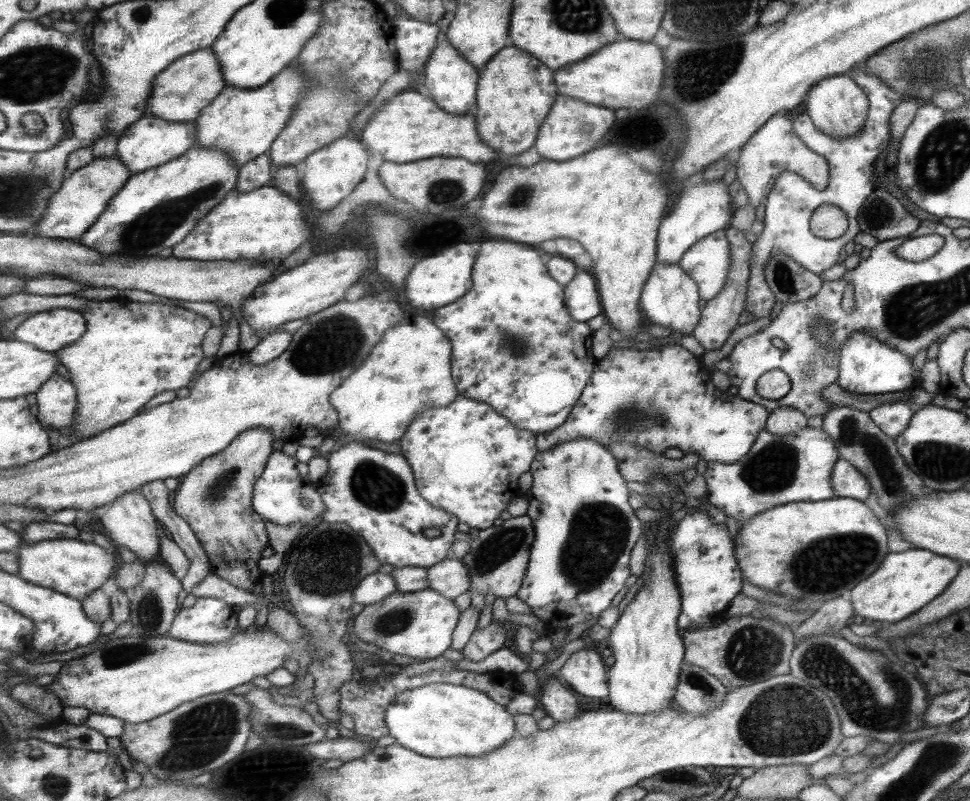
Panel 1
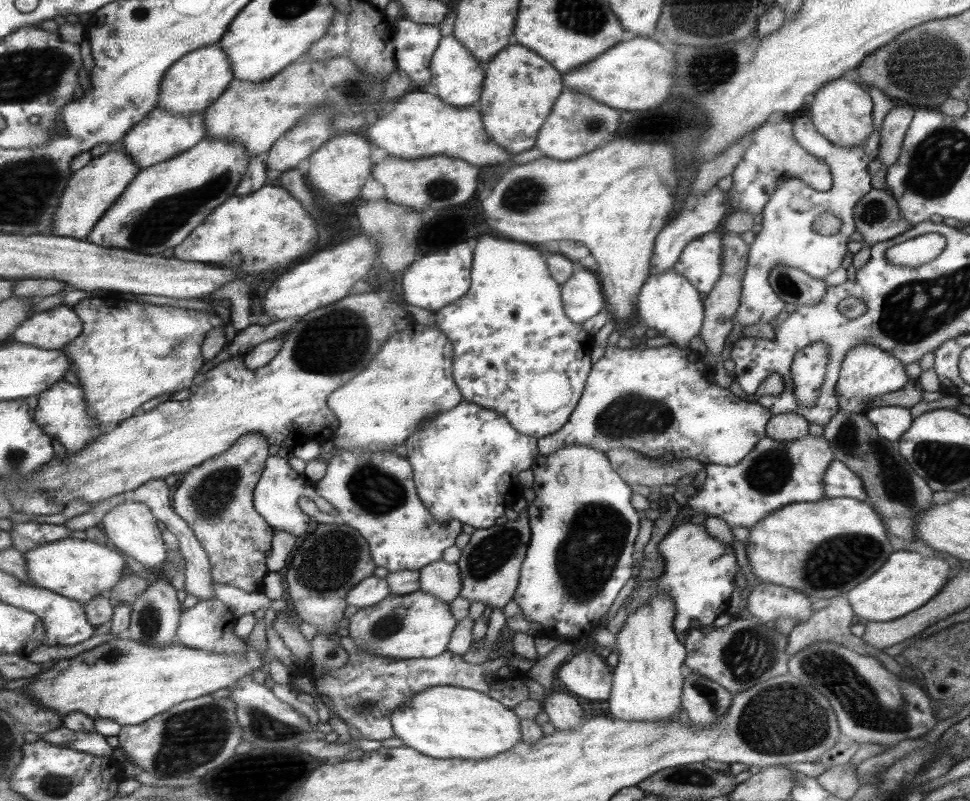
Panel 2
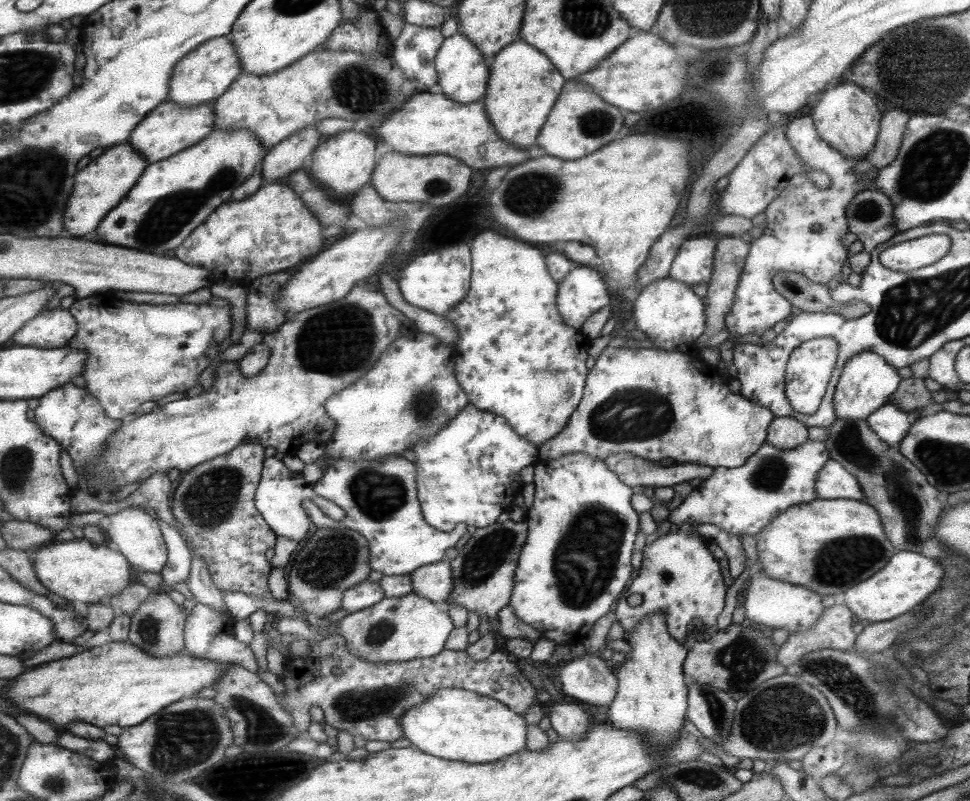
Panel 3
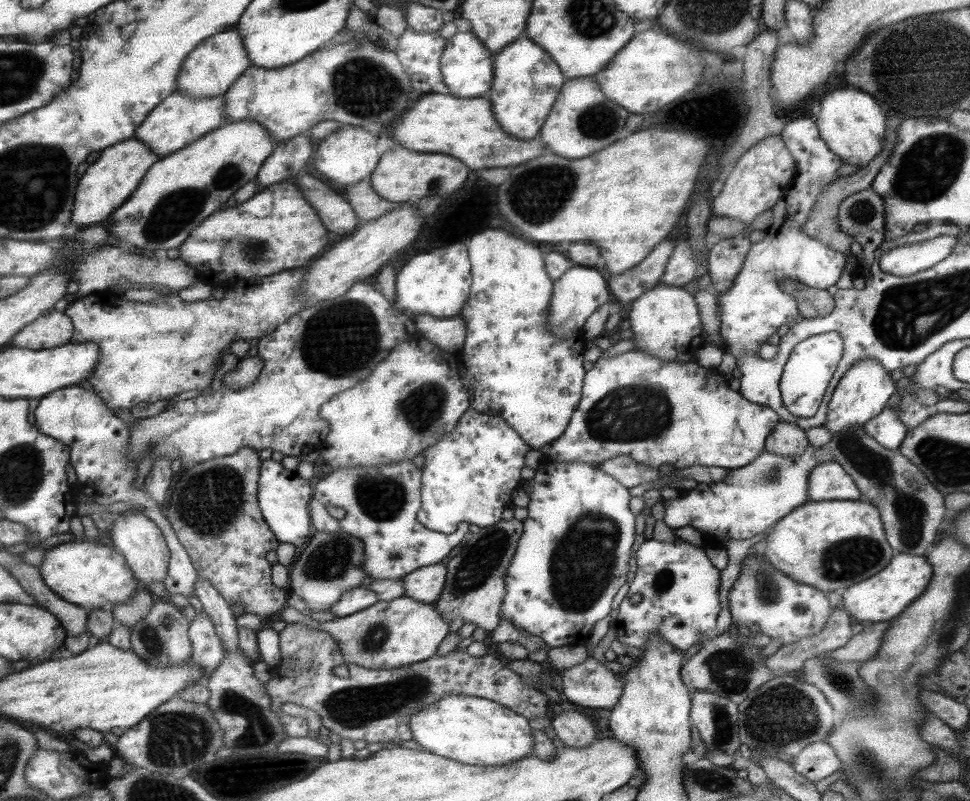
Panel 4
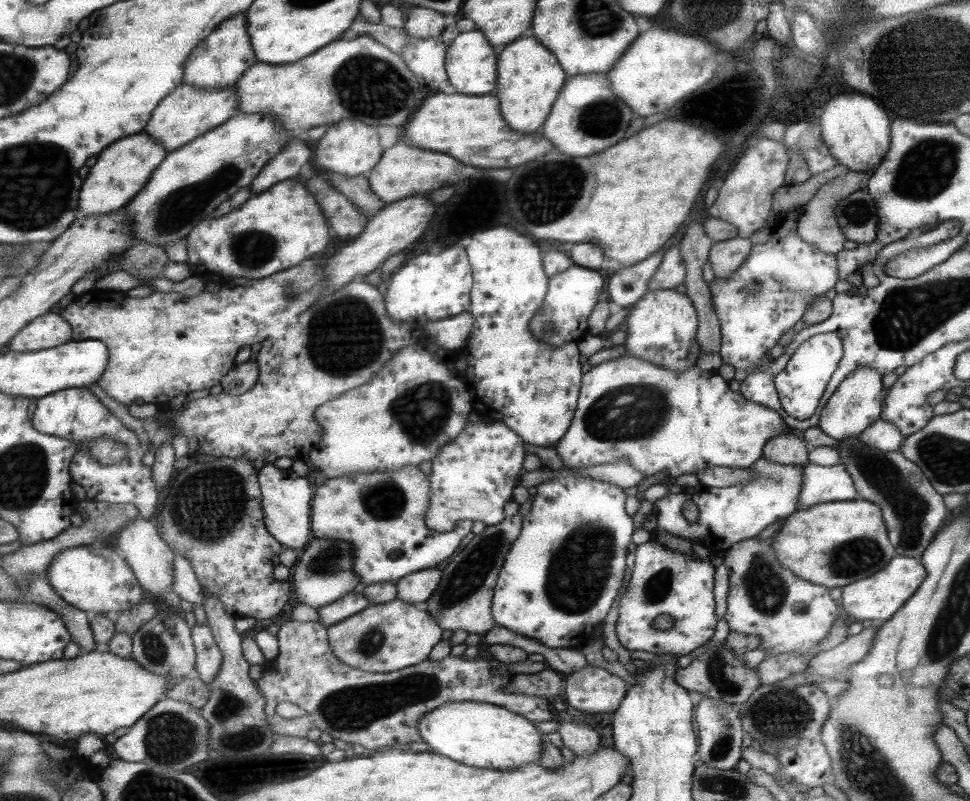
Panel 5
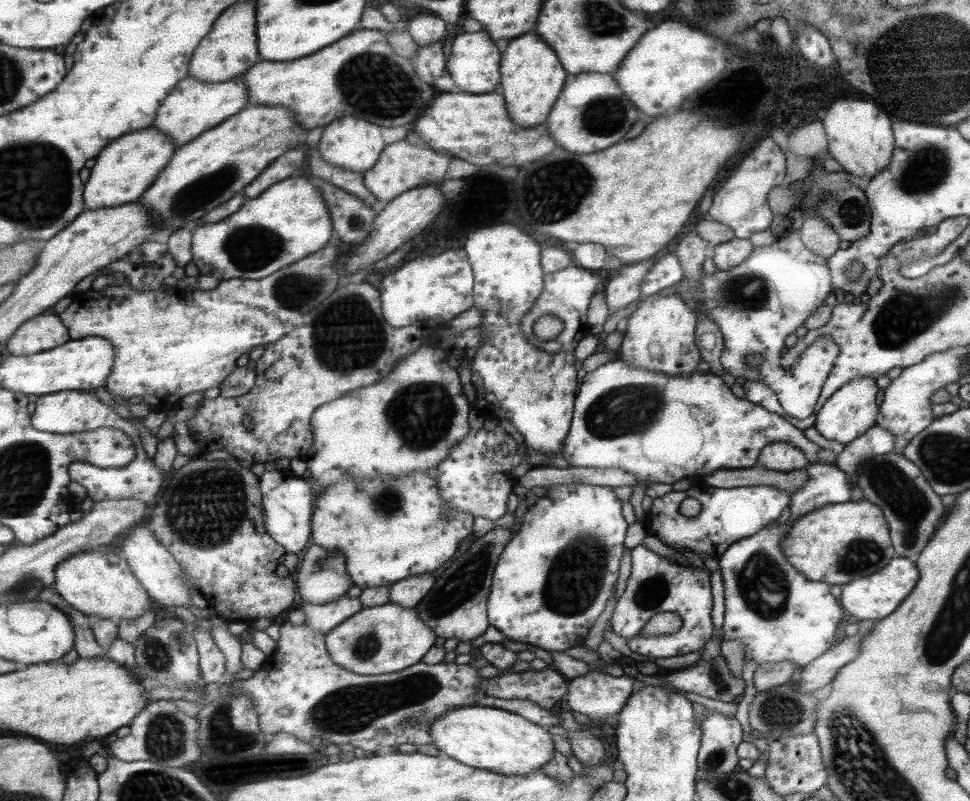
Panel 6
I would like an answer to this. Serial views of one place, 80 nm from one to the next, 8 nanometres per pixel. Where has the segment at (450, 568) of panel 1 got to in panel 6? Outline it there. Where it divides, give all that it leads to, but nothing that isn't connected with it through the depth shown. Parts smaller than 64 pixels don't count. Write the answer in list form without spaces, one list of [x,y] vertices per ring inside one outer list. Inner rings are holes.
[[[417,574],[409,578],[389,584],[389,603],[398,604],[403,608],[414,608],[430,589],[434,577],[429,574]]]

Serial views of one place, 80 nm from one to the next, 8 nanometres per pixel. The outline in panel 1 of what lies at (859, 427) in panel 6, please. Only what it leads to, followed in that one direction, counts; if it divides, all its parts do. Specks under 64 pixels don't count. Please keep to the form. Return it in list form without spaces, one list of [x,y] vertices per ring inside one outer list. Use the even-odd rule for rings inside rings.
[[[853,333],[842,344],[839,356],[838,379],[835,383],[851,394],[899,392],[909,388],[919,378],[919,374],[911,368],[911,357],[883,344],[878,338],[871,338],[869,334]]]

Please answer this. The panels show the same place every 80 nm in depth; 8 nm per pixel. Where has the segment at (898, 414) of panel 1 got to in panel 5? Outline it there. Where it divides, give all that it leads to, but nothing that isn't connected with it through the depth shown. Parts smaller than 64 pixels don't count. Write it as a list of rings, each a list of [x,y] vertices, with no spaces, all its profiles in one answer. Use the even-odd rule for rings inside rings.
[[[880,418],[870,424],[865,431],[860,432],[857,437],[866,448],[879,452],[898,451],[903,443],[903,436],[899,429],[890,421]]]

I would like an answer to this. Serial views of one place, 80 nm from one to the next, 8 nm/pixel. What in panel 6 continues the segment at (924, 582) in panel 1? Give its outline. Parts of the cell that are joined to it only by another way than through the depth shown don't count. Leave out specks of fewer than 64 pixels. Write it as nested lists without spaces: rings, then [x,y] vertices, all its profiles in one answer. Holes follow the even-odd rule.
[[[895,556],[887,563],[887,568],[883,568],[883,572],[879,574],[873,574],[871,580],[859,578],[847,582],[841,586],[839,596],[843,608],[847,609],[850,618],[855,618],[856,622],[860,620],[875,622],[885,619],[902,603],[902,600],[913,590],[914,584],[918,582],[918,569],[915,566],[914,561]]]

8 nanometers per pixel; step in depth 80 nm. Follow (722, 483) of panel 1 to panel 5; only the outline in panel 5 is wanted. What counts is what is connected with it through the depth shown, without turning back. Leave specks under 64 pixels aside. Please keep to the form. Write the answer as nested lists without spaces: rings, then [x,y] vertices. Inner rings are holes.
[[[759,458],[750,466],[757,474],[751,483],[727,488],[707,487],[699,483],[695,488],[683,489],[677,494],[666,493],[652,503],[656,528],[683,540],[697,540],[713,553],[726,551],[735,543],[755,537],[767,526],[797,510],[803,480],[801,468]],[[690,500],[698,510],[698,517],[691,523],[681,514],[681,505]]]

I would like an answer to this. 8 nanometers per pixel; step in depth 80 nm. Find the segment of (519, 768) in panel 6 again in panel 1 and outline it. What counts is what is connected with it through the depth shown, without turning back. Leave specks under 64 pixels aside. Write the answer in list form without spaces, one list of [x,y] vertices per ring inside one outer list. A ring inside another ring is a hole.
[[[446,683],[427,684],[399,693],[395,696],[394,703],[386,709],[385,722],[389,729],[388,734],[395,739],[396,744],[425,757],[482,756],[502,748],[515,736],[513,716],[505,712],[505,707],[495,704],[492,697],[485,696],[477,689]]]

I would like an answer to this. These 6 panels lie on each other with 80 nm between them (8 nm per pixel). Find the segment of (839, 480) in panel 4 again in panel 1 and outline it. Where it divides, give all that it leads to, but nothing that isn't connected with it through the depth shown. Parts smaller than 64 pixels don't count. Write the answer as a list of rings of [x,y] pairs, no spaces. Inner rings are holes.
[[[842,458],[834,464],[831,483],[835,497],[851,497],[863,501],[863,498],[869,496],[867,478],[849,461]]]

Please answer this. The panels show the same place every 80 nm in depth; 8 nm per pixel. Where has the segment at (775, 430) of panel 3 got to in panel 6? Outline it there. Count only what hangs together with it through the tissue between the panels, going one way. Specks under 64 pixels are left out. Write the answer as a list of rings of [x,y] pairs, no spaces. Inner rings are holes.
[[[788,442],[769,443],[759,451],[757,464],[767,470],[777,472],[799,471],[805,468],[809,461],[806,456]]]

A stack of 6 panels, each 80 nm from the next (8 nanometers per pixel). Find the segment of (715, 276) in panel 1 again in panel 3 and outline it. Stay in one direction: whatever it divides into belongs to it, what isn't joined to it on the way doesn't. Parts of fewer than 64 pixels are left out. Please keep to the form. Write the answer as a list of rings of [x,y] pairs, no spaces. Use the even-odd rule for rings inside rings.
[[[706,233],[687,239],[678,248],[668,277],[689,286],[699,282],[707,284],[714,274],[715,247],[716,240]]]

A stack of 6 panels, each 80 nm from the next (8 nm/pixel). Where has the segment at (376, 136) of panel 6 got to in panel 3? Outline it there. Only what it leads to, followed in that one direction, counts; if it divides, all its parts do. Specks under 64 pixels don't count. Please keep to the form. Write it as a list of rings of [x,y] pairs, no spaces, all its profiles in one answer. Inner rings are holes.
[[[353,129],[339,131],[324,138],[312,152],[311,176],[324,186],[333,197],[341,196],[343,201],[369,183],[371,172],[375,168],[375,140],[367,132],[356,132]]]

